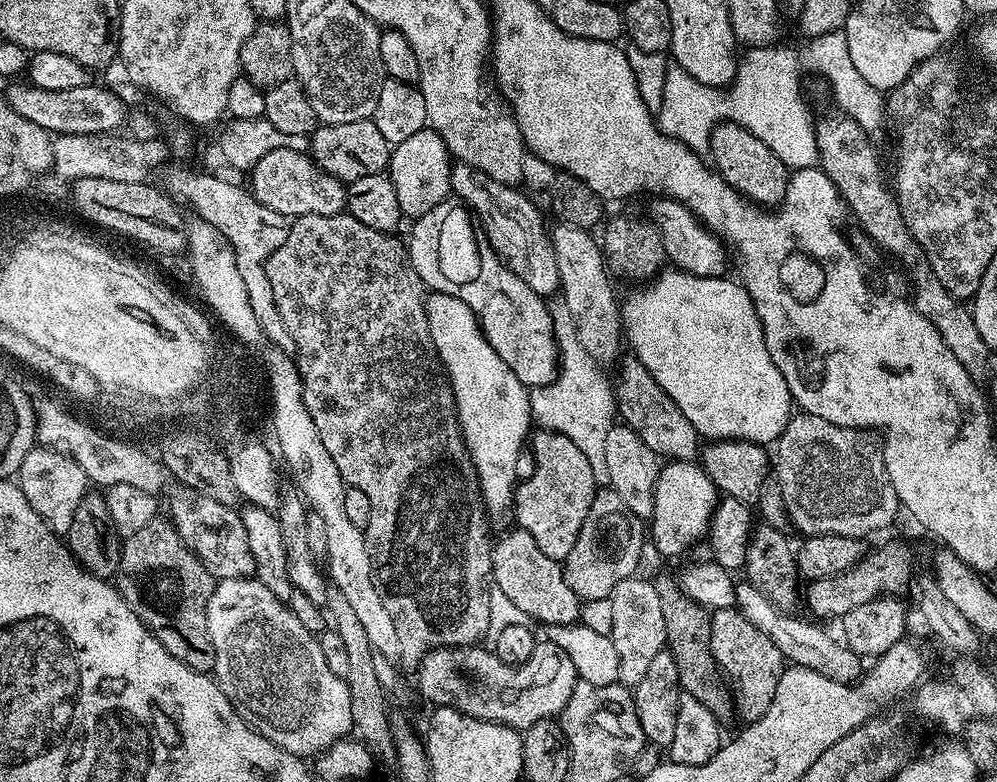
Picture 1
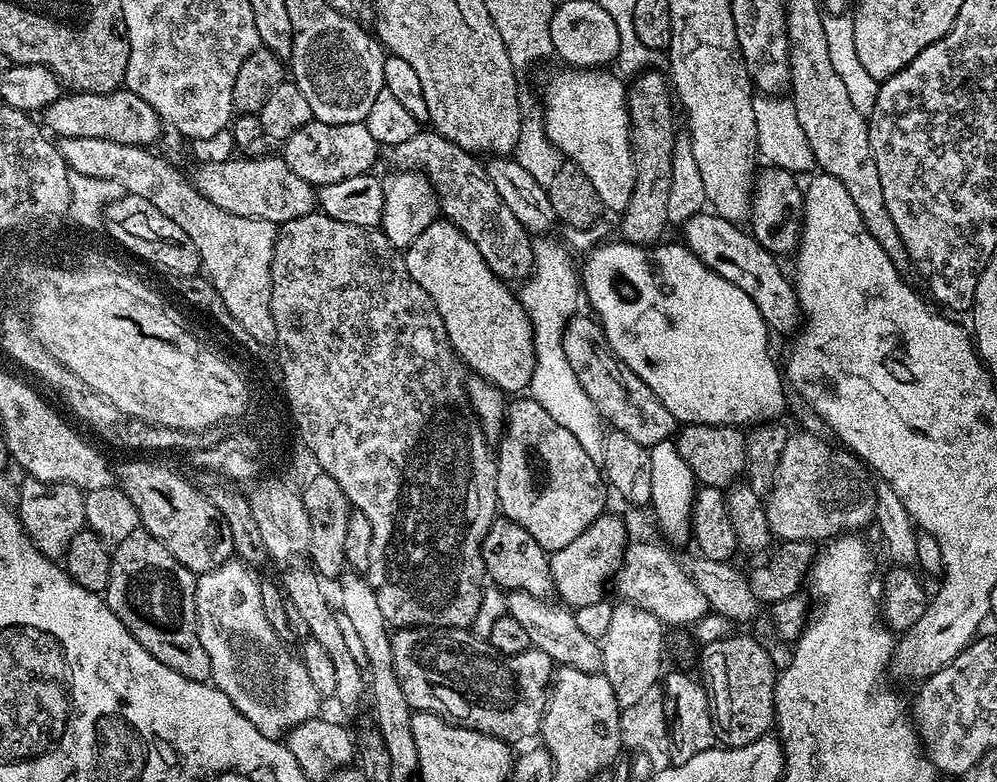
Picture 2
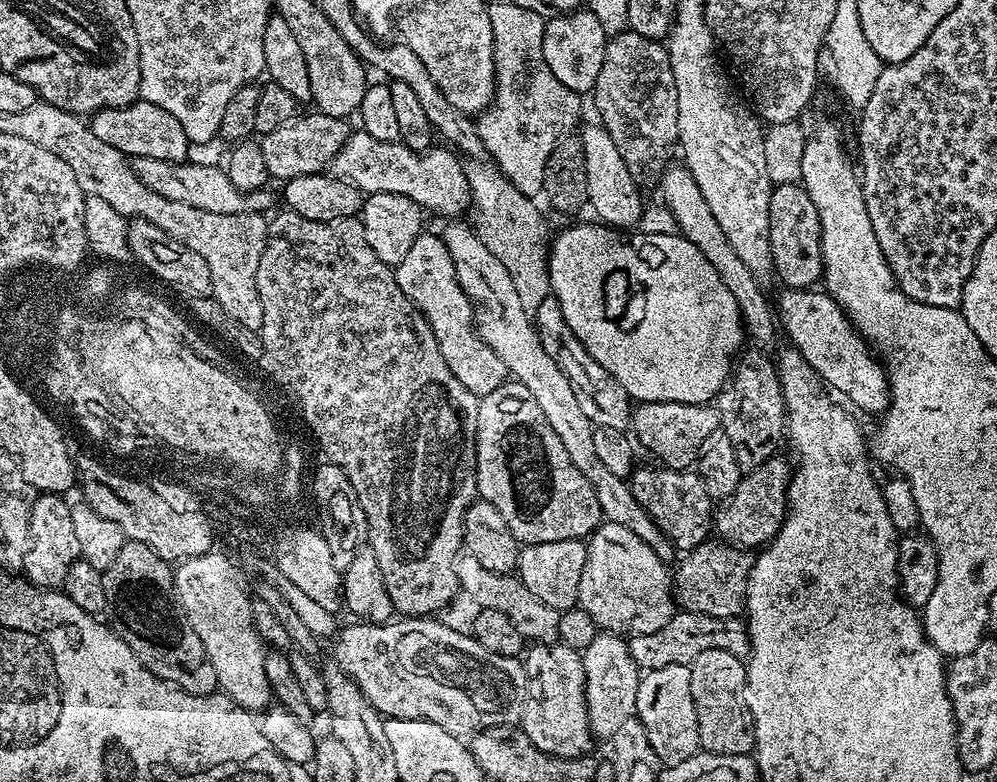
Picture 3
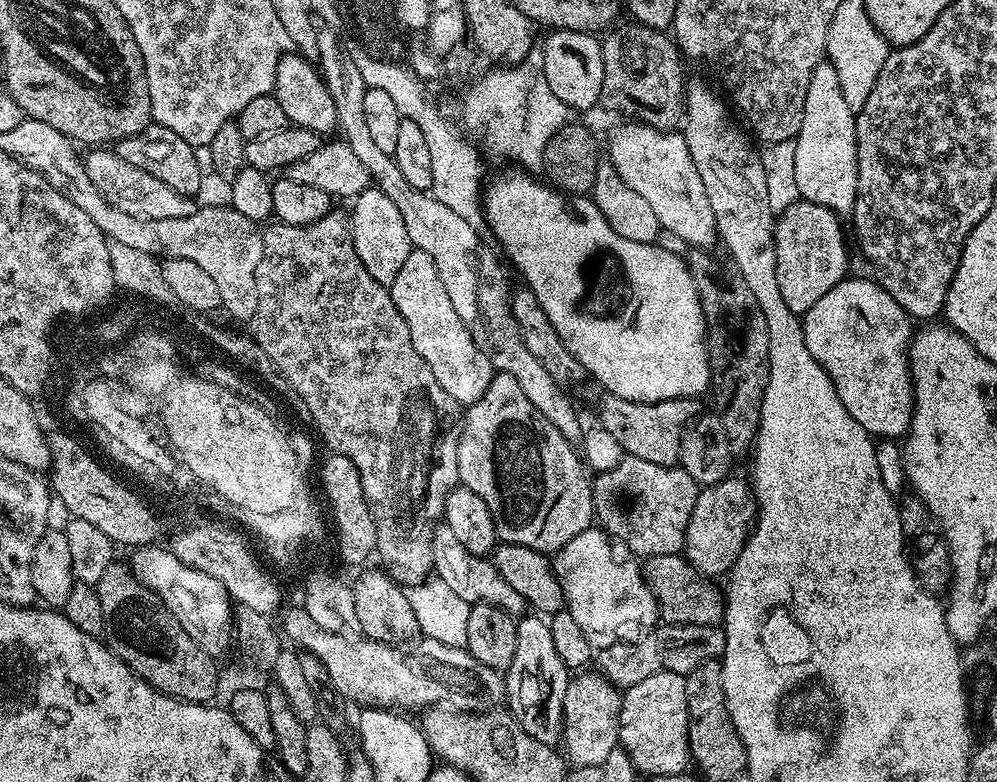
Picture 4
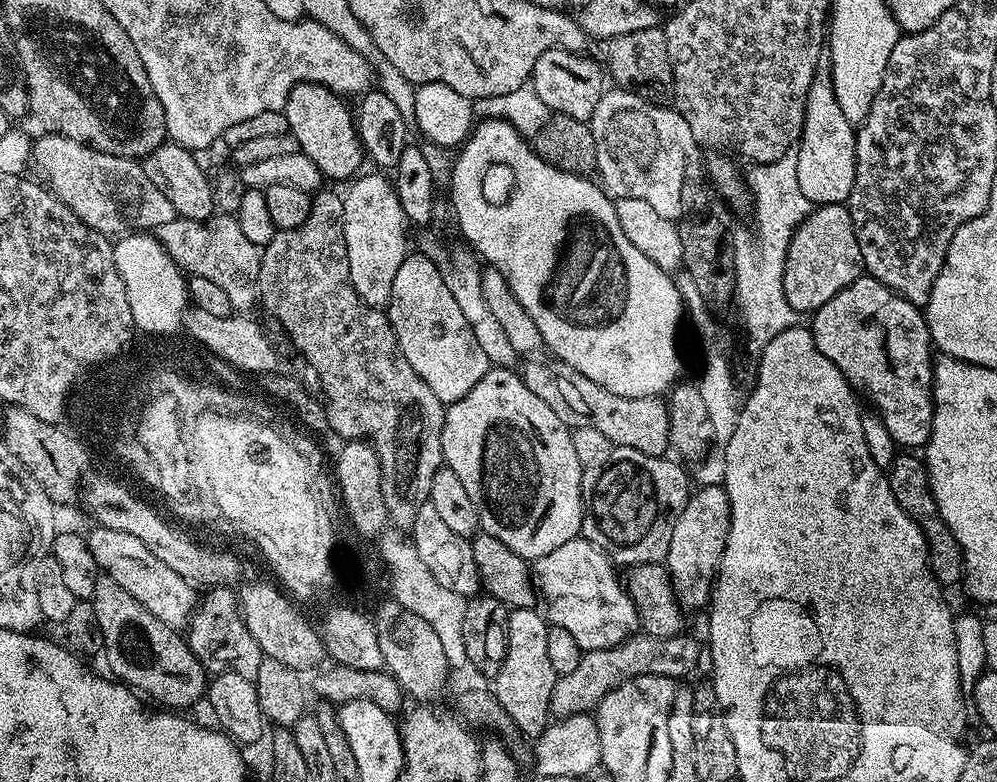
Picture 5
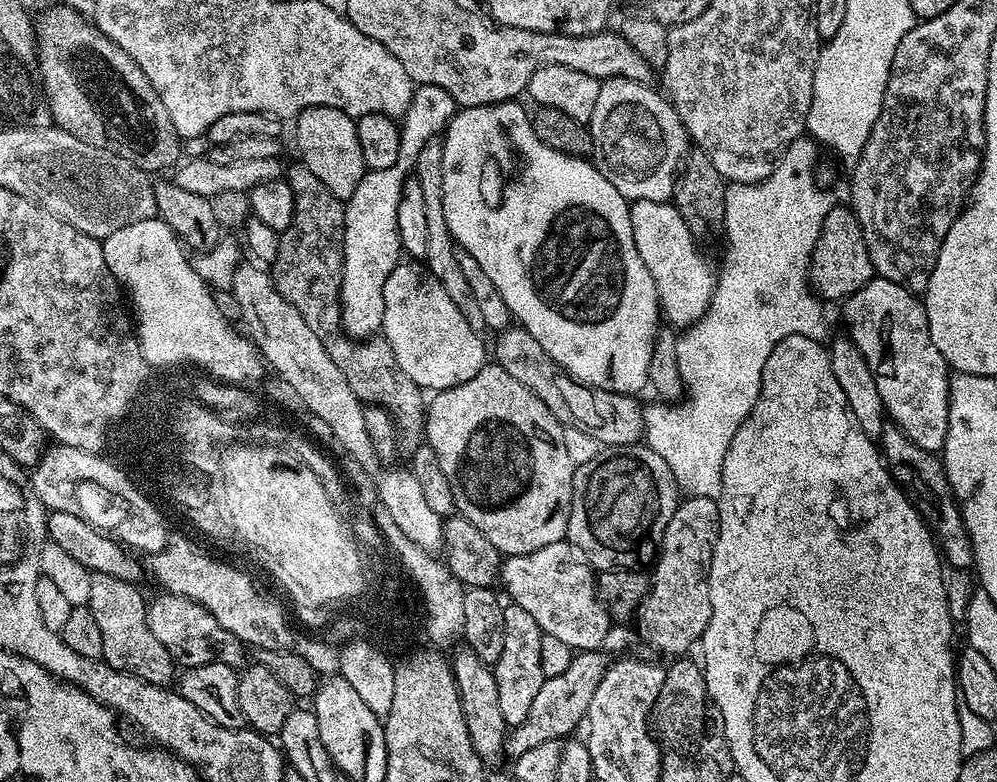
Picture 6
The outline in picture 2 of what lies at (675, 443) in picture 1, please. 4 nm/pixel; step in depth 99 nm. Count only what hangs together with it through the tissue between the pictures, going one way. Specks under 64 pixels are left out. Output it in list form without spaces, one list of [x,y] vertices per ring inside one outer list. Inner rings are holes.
[[[583,314],[573,316],[564,335],[563,349],[566,350],[566,358],[569,359],[578,382],[581,382],[582,388],[594,402],[601,419],[615,431],[628,434],[634,442],[647,448],[659,447],[663,445],[660,443],[666,439],[669,441],[675,435],[678,421],[662,405],[650,386],[613,354],[612,347],[605,338],[604,328],[598,320]]]

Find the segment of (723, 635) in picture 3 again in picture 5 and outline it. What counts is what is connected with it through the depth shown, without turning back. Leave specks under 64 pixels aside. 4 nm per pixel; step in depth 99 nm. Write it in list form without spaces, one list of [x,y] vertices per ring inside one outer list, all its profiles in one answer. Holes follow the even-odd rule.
[[[633,634],[612,648],[585,652],[582,662],[578,662],[575,670],[565,676],[557,676],[556,685],[551,688],[551,715],[563,718],[587,713],[595,709],[607,692],[614,691],[623,680],[632,680],[635,676],[670,676],[673,678],[688,676],[695,670],[699,660],[700,644],[696,640],[691,640],[688,634],[678,636]]]

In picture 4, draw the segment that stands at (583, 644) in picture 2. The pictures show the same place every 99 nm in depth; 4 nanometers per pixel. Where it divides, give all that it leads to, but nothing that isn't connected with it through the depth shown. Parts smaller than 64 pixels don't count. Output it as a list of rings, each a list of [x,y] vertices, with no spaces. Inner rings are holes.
[[[443,526],[437,527],[432,534],[432,572],[436,578],[450,586],[450,589],[454,590],[455,594],[464,599],[468,605],[498,606],[514,618],[519,617],[525,611],[526,605],[522,594],[518,594],[518,590],[514,590],[506,582],[506,578],[498,574],[491,559],[470,554],[470,550],[466,550],[466,546],[458,542],[458,537]]]

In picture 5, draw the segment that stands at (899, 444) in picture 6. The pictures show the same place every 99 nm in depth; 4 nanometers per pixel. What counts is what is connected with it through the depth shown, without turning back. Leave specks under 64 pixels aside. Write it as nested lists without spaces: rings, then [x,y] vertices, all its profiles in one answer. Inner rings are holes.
[[[916,454],[897,455],[892,467],[887,469],[886,475],[890,482],[890,490],[894,490],[894,498],[910,514],[913,520],[919,524],[924,532],[928,543],[928,565],[932,568],[934,578],[941,586],[956,584],[965,579],[964,555],[946,522],[942,522],[938,506],[934,502],[934,494],[930,490],[930,478],[928,467],[924,465],[923,459]]]

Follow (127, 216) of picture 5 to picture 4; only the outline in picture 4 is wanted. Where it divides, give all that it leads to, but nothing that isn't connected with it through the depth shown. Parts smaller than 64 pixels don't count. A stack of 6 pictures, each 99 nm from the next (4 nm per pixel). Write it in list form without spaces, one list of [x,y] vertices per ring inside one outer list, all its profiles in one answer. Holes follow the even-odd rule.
[[[96,148],[89,152],[92,153],[84,158],[87,176],[115,208],[147,220],[189,217],[195,211],[196,204],[191,197],[178,194],[166,182],[161,182],[146,170],[123,161],[113,149]]]

